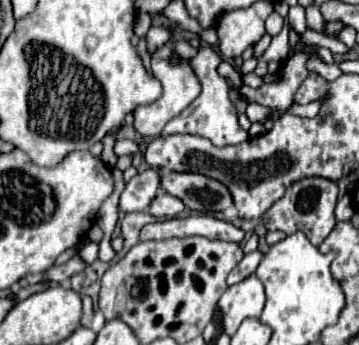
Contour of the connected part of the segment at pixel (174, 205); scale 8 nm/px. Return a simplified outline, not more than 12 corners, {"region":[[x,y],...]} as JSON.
{"region":[[157,192],[149,214],[173,218],[185,210],[181,200]]}

